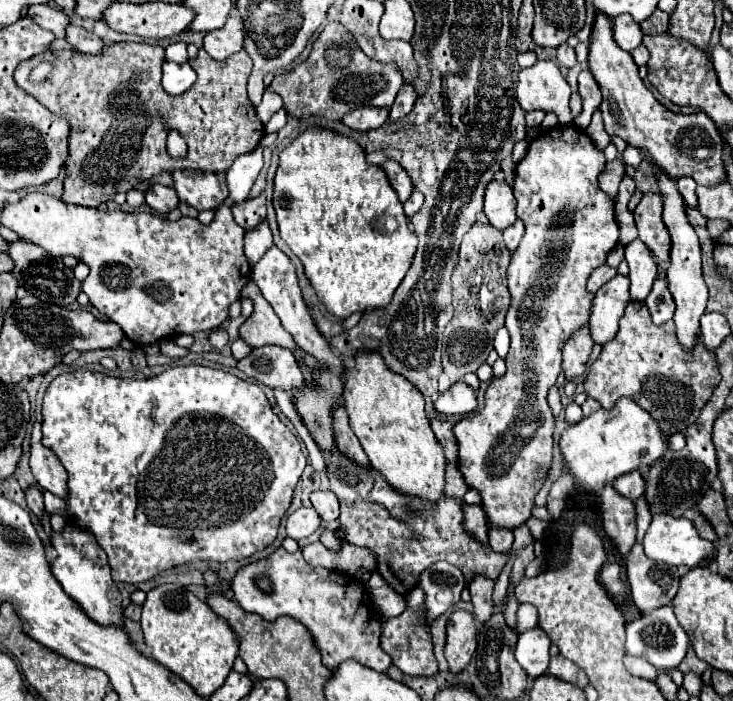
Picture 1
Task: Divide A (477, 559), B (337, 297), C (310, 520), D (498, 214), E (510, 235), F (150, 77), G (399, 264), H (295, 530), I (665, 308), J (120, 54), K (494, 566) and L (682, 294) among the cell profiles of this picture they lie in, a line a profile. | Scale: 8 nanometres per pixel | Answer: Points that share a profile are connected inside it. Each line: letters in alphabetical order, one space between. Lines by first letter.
A K
B G
C H
D
E
F J
I
L

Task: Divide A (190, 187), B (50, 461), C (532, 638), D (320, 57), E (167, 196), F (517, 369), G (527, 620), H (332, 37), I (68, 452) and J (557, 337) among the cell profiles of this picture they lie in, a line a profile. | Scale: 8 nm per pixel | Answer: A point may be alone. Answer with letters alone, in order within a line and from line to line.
A
B
C
D H
E
F J
G
I

